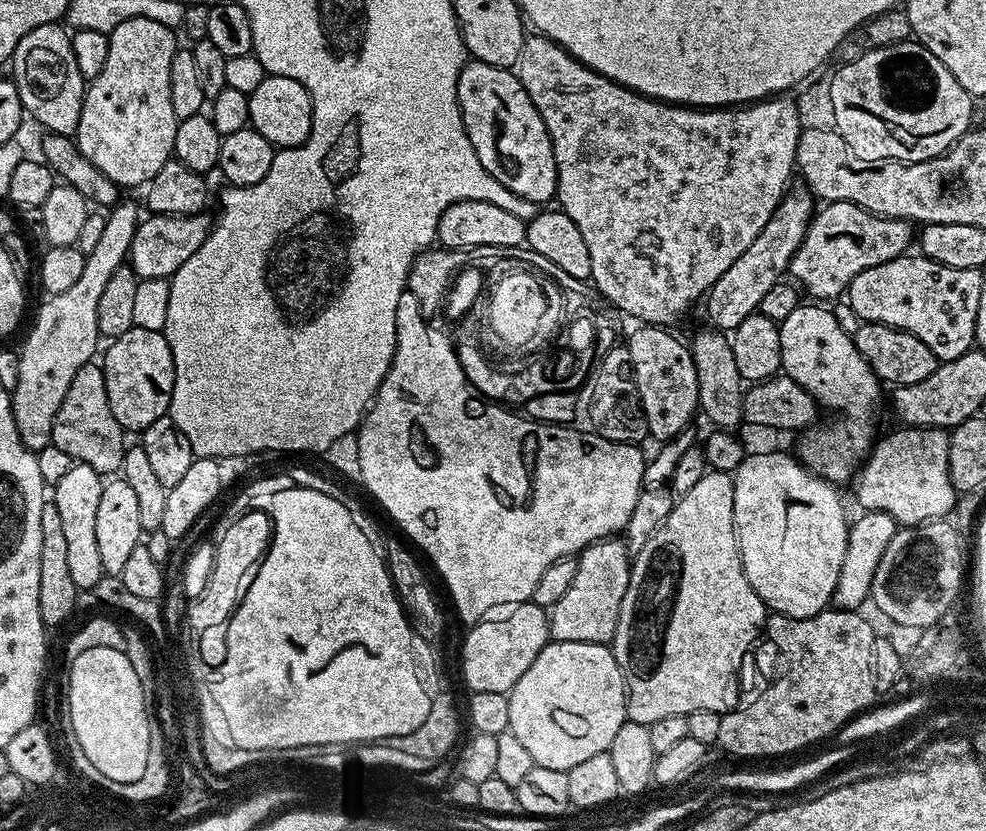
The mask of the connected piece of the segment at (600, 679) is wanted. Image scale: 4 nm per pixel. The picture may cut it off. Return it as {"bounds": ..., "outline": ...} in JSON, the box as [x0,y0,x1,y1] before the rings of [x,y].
{"bounds":[507,640,626,773],"outline":[[[561,640],[549,642],[540,651],[538,658],[534,658],[530,670],[526,670],[526,674],[522,674],[522,678],[518,678],[518,682],[512,687],[511,692],[507,693],[507,698],[510,702],[510,722],[508,723],[510,731],[514,734],[514,738],[518,738],[518,742],[522,742],[522,746],[526,746],[526,751],[530,754],[533,765],[537,768],[545,768],[546,770],[558,770],[559,772],[567,773],[574,766],[579,766],[581,762],[586,762],[586,758],[594,758],[594,754],[607,752],[610,742],[614,742],[614,734],[618,734],[618,726],[622,726],[626,719],[624,671],[618,666],[612,649],[607,644],[562,642]]]}

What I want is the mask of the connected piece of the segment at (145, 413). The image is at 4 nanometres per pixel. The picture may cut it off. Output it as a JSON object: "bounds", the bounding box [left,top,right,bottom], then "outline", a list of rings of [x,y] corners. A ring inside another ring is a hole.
{"bounds":[102,327,176,430],"outline":[[[133,327],[108,345],[102,367],[108,379],[108,397],[120,425],[125,430],[143,430],[150,426],[150,422],[158,422],[158,418],[168,415],[174,394],[176,367],[163,331]]]}

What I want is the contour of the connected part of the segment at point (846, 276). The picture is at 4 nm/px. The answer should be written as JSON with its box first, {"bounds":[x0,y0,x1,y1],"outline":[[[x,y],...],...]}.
{"bounds":[790,200,914,302],"outline":[[[841,200],[825,203],[823,207],[813,215],[790,265],[791,279],[817,301],[828,302],[824,300],[839,292],[841,295],[862,270],[905,255],[909,251],[908,243],[911,240],[913,243],[914,232],[912,236],[909,221],[877,216],[857,204]]]}

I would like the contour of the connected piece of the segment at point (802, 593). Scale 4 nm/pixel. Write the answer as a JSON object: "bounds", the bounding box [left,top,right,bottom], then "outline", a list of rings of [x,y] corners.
{"bounds":[734,452,850,618],"outline":[[[756,452],[745,455],[744,461],[736,467],[734,473],[734,522],[736,523],[736,538],[740,545],[742,566],[748,581],[758,596],[762,598],[765,609],[790,618],[810,618],[814,614],[825,611],[833,603],[838,586],[838,574],[842,574],[842,560],[846,558],[848,546],[848,530],[850,516],[844,513],[844,500],[840,497],[841,489],[805,468],[795,455],[787,456],[784,452]]]}

